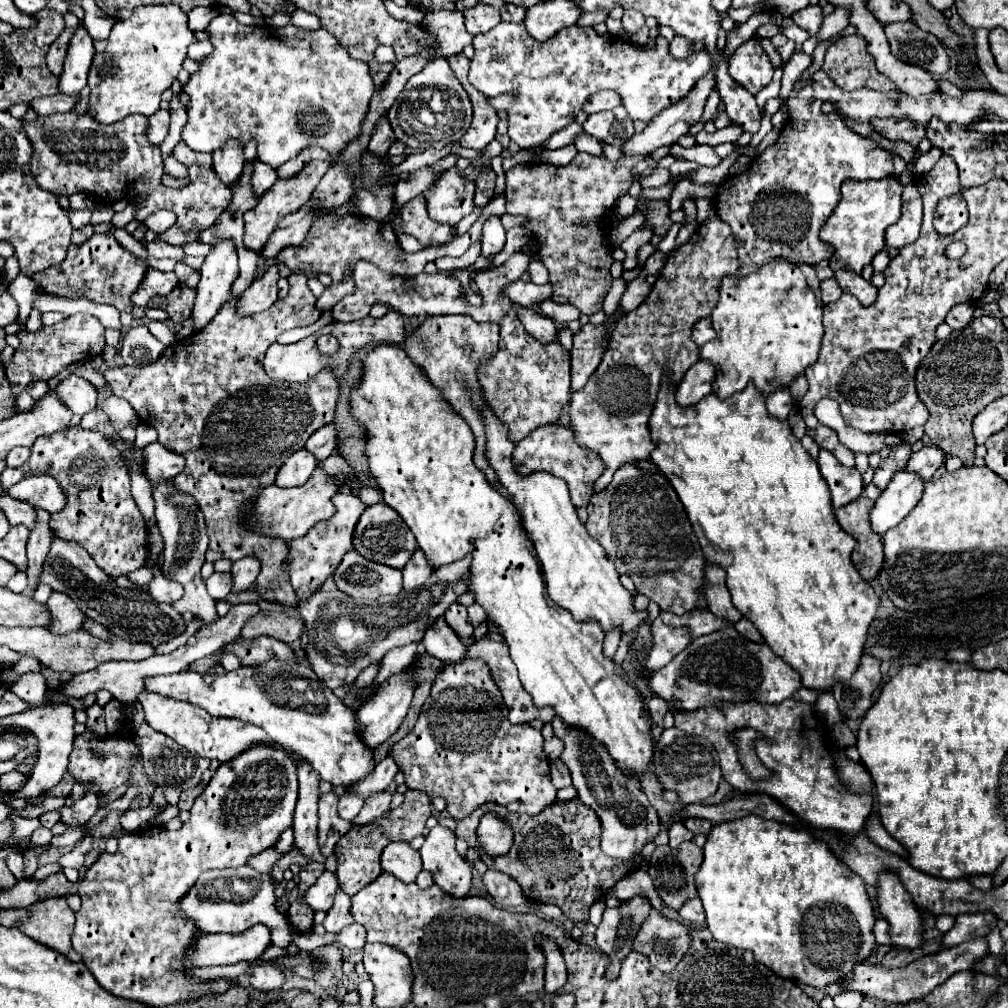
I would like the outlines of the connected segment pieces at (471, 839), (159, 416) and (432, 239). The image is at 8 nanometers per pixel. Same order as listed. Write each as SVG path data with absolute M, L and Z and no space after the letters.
M488 804L480 806L478 810L474 810L474 812L472 812L472 816L468 816L468 818L464 818L464 820L456 822L456 836L458 836L458 838L462 838L462 840L464 840L468 846L472 846L472 848L480 848L476 830L478 830L480 818L484 816L486 808L488 808Z
M303 273L290 274L288 296L284 300L276 300L276 304L272 304L262 314L248 316L248 318L236 316L236 298L234 298L232 302L222 306L222 310L216 314L216 320L212 320L208 328L192 334L190 338L176 340L174 344L170 344L170 348L164 350L160 360L156 360L154 364L146 364L140 368L120 366L120 368L108 368L104 372L104 378L110 384L112 394L128 400L130 406L136 410L138 420L156 428L158 442L164 444L164 448L184 456L186 466L176 476L174 482L178 492L196 498L196 504L204 514L206 530L210 538L206 562L216 562L220 558L228 558L232 562L246 556L258 558L262 570L256 580L256 590L268 602L282 604L282 606L288 604L290 598L296 598L290 582L284 582L282 586L278 584L280 574L284 572L282 564L286 562L288 556L286 542L280 538L276 540L266 538L254 528L248 528L246 516L252 512L250 498L258 498L262 494L262 488L272 486L276 482L280 464L284 464L284 460L290 454L304 448L306 440L318 428L334 420L340 392L338 392L338 380L330 368L324 368L324 372L318 372L306 384L292 384L292 382L272 380L262 366L268 346L276 342L280 332L298 326L310 326L320 318L322 312L316 308L316 296L310 292L307 281L308 278Z
M412 200L402 210L396 212L396 218L400 224L394 224L396 234L412 234L422 246L438 246L454 240L456 228L448 224L438 224L428 218L426 202L424 200Z

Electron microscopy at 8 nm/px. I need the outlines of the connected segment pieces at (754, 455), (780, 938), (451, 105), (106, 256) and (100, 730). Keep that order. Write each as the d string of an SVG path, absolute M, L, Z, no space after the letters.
M664 378L658 398L656 398L656 404L654 404L654 410L648 420L650 438L652 438L652 442L656 442L656 450L652 452L652 462L668 478L668 482L676 490L680 502L684 504L688 520L700 540L706 562L710 562L710 564L718 562L726 570L726 586L730 590L732 604L742 612L744 618L748 618L748 620L752 620L752 624L756 624L756 630L764 636L764 640L772 648L772 652L776 656L780 656L786 664L790 664L800 674L802 686L824 692L824 690L830 690L838 680L848 680L860 664L862 646L864 646L864 640L868 634L868 624L876 618L880 598L876 596L872 586L866 580L862 580L862 576L856 572L856 568L852 568L850 554L852 554L852 548L856 546L856 540L852 540L852 536L848 536L840 528L840 524L836 524L834 510L830 504L830 492L828 492L828 486L824 484L824 478L820 476L816 460L802 448L800 440L796 436L792 436L792 428L788 422L776 420L768 414L768 410L764 406L764 396L753 384L748 384L742 392L736 393L736 396L730 396L728 400L720 400L718 396L708 394L704 400L700 400L698 404L688 406L688 408L680 406L676 402L674 394L676 394L676 384L672 384L668 378Z
M758 816L716 824L706 836L704 862L696 872L696 888L712 936L722 944L750 950L756 960L778 976L822 988L852 972L852 964L866 960L874 950L872 926L876 916L866 884L846 864L840 864L840 858L836 858L828 844L816 840L808 830L788 828Z
M436 58L420 74L412 76L404 86L404 92L396 98L396 104L388 110L388 122L396 134L396 140L404 142L406 148L422 152L428 148L442 150L450 144L456 144L460 136L468 130L472 120L472 104L452 70L448 68L446 58Z
M94 234L84 244L68 246L68 256L60 266L38 272L32 280L46 292L60 298L88 298L96 304L110 304L120 312L132 310L132 292L144 278L146 264L130 254L112 234Z
M96 702L86 710L88 720L86 720L86 728L96 732L96 736L106 736L106 724L104 724L104 708L98 706Z

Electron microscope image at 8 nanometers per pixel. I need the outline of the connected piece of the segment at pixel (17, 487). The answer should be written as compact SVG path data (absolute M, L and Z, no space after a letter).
M28 476L28 478L20 480L18 484L14 484L8 490L8 494L14 500L26 502L26 504L46 510L50 514L60 512L66 504L58 482L52 480L50 476Z

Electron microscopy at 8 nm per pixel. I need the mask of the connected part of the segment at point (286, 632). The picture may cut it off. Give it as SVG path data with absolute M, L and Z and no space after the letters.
M260 612L242 628L242 640L254 640L258 636L272 636L284 644L292 644L300 638L302 622L284 616L282 612Z

